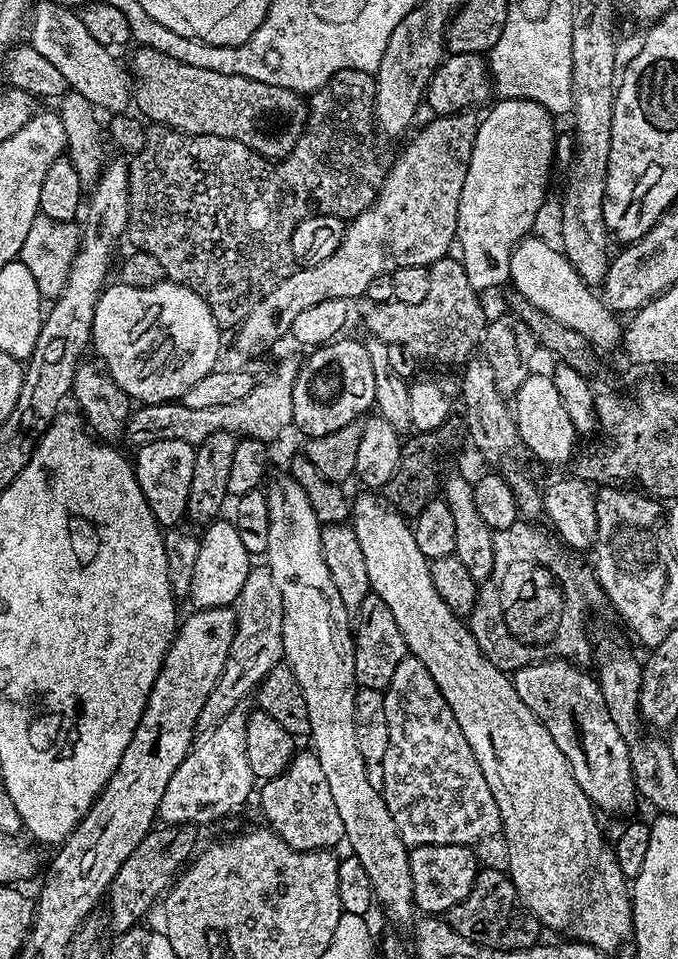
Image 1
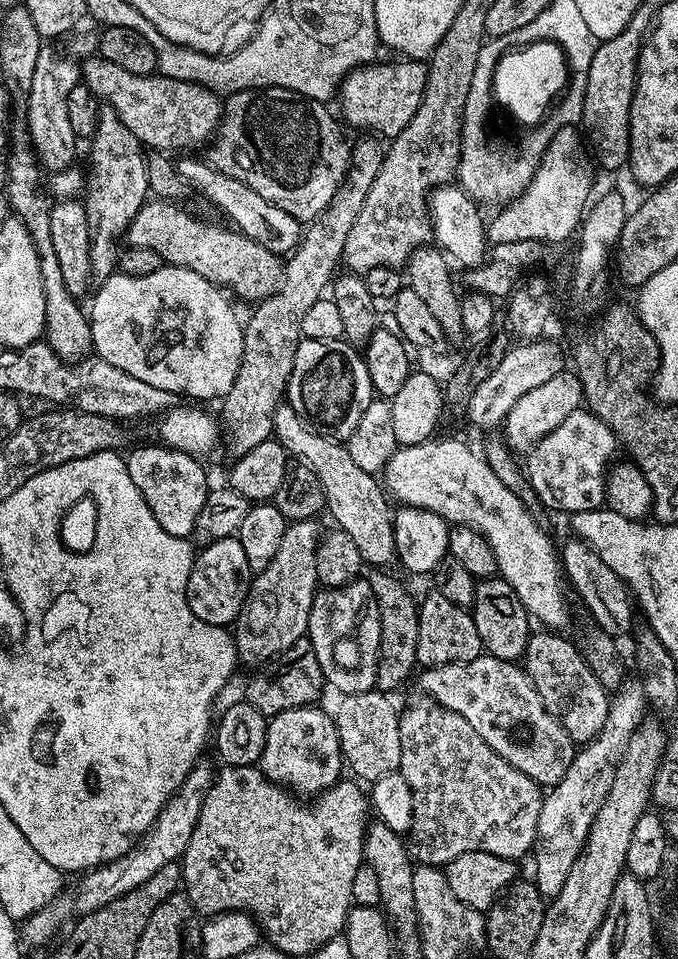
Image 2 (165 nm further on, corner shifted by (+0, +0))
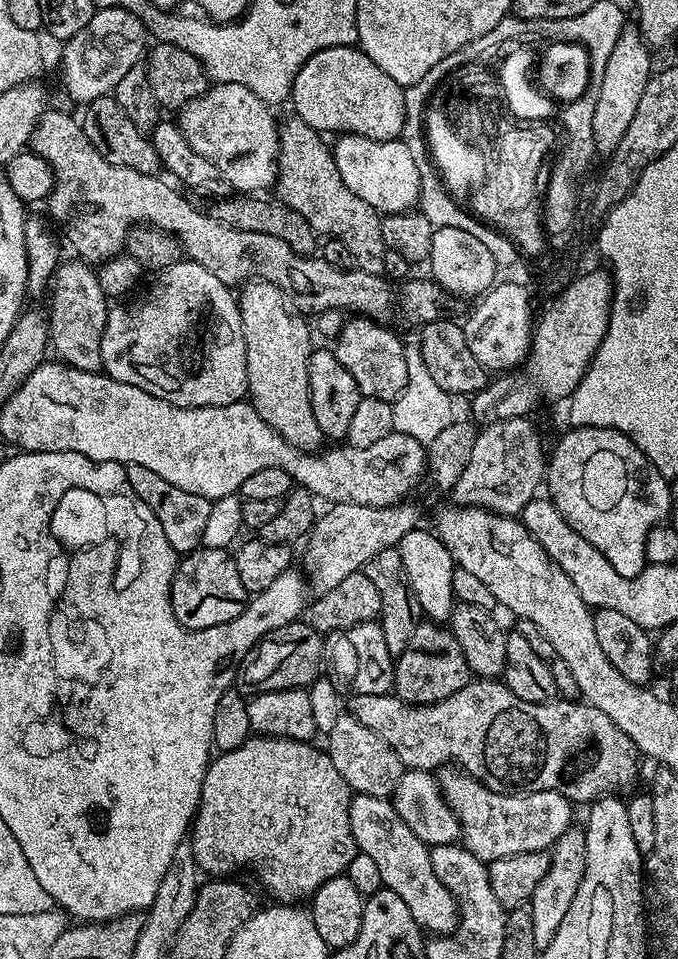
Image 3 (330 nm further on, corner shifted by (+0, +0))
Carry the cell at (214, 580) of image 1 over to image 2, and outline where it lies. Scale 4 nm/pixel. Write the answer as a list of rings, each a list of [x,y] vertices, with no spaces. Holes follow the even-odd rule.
[[[235,535],[215,539],[208,547],[201,547],[193,559],[192,572],[188,576],[188,605],[202,622],[228,626],[236,620],[249,589],[250,569],[246,550]]]

